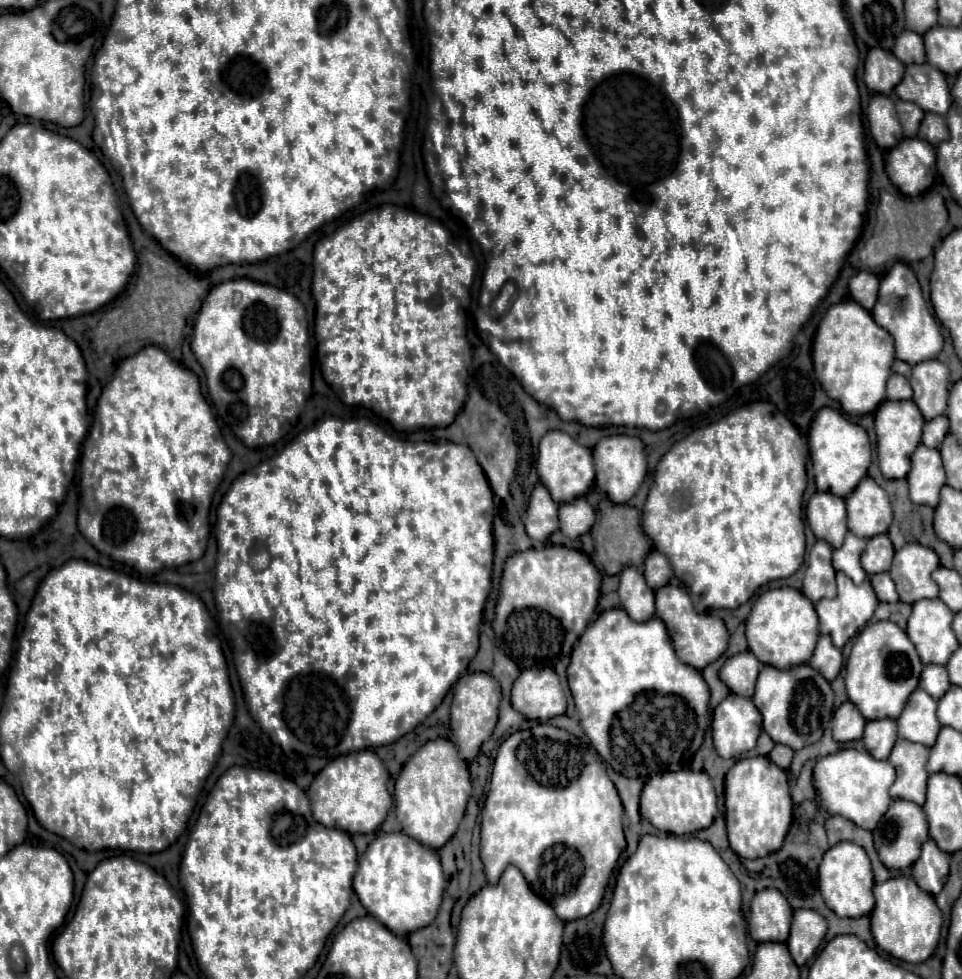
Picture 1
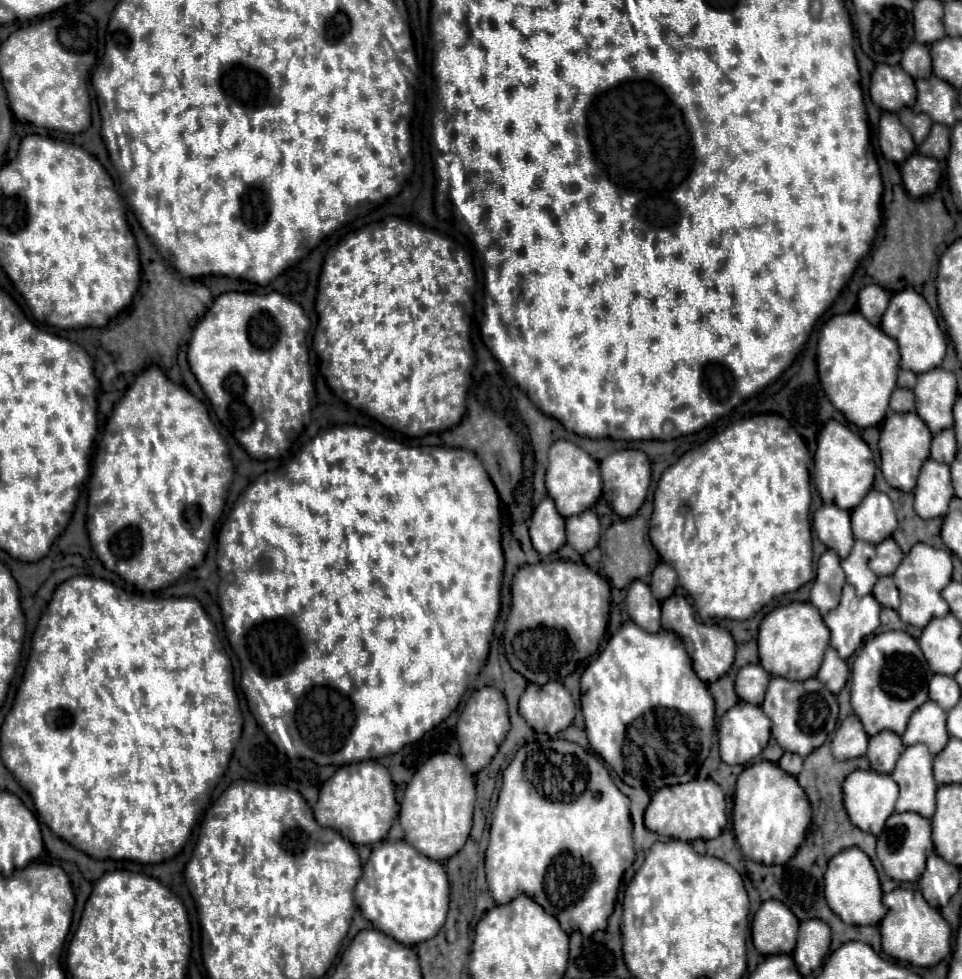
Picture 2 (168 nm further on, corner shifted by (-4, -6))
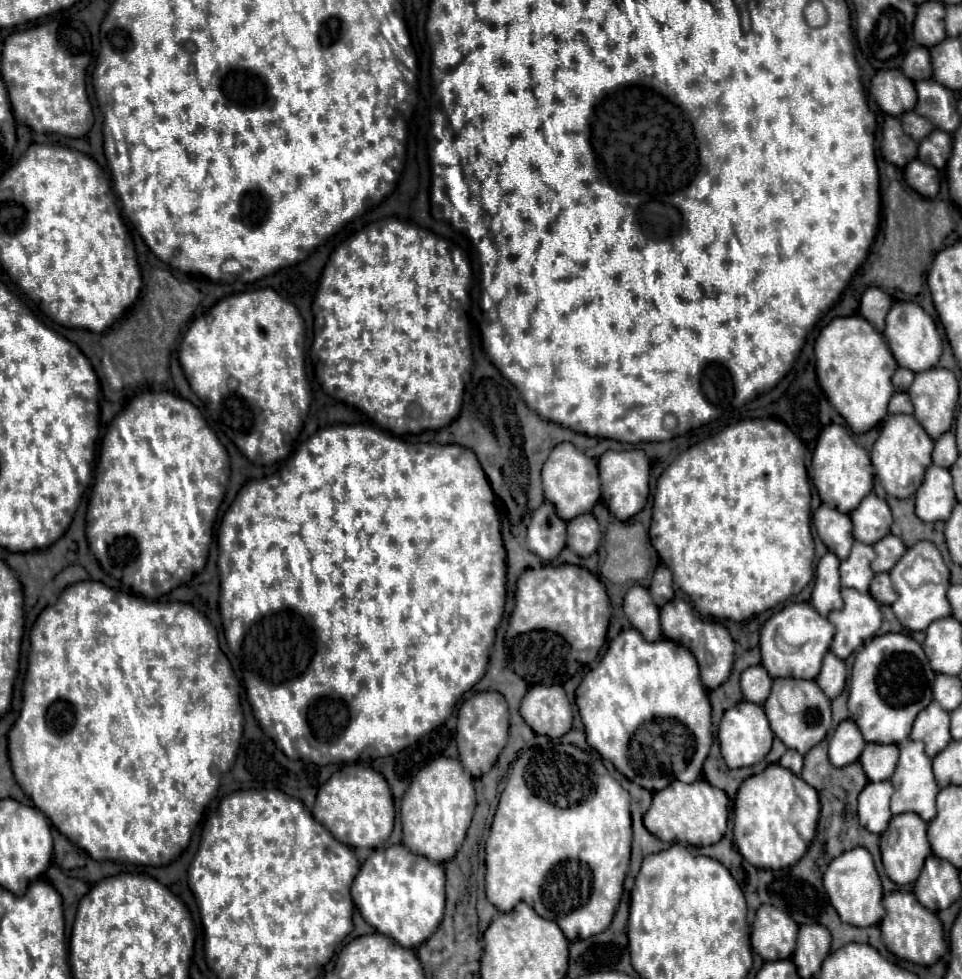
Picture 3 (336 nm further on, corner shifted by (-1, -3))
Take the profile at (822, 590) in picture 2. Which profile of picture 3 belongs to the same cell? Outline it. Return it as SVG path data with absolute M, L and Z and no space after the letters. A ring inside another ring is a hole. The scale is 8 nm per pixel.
M827 551L817 563L815 585L813 585L813 593L811 593L811 605L823 617L827 617L829 611L843 607L839 589L841 589L841 583L839 583L839 559L835 557L835 553Z

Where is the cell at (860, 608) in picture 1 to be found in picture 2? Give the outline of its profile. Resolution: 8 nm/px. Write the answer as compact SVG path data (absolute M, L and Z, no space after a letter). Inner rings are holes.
M850 584L844 586L838 608L824 616L824 622L832 632L830 646L836 648L840 658L850 658L864 638L876 632L880 626L880 610L882 606L872 594L856 596L856 590Z

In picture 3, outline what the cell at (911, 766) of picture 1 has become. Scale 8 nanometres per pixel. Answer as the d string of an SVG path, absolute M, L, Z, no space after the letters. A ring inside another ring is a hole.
M907 741L901 747L901 755L899 755L895 773L891 775L889 781L895 787L895 793L891 797L891 813L893 815L913 811L913 813L921 815L925 821L931 821L935 817L935 797L939 793L939 787L937 787L933 771L931 771L931 759L927 757L921 741Z

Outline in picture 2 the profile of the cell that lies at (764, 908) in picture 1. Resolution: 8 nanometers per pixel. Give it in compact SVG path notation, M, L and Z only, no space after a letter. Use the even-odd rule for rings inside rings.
M778 900L762 902L752 920L752 940L760 954L792 954L798 918Z

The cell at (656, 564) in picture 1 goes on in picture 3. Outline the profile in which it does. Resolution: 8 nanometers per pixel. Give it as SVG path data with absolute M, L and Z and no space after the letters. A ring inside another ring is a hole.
M659 565L653 573L653 581L649 585L649 593L653 597L653 601L661 607L665 605L671 597L673 597L673 577L671 571L665 565Z

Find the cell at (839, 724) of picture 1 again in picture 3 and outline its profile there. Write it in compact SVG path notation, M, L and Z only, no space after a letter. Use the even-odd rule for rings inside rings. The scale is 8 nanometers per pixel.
M845 719L839 723L835 735L829 741L829 759L835 767L849 765L859 759L863 747L865 739L861 737L861 731L851 719Z

